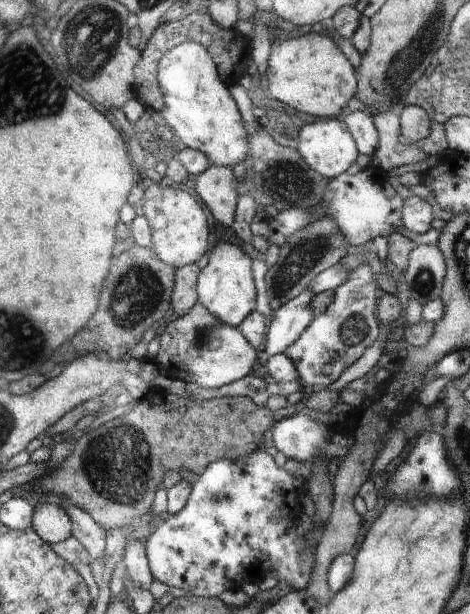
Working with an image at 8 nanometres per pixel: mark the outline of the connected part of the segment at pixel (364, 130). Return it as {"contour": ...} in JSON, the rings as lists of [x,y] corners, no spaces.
{"contour":[[[352,111],[343,119],[362,154],[373,156],[378,148],[378,130],[367,111]]]}

